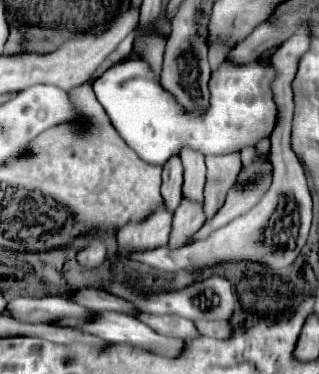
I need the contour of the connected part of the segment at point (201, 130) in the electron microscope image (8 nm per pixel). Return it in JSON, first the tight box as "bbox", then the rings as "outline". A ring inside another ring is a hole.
{"bbox":[94,59,278,167],"outline":[[[126,59],[122,63],[110,67],[100,79],[94,81],[94,93],[96,93],[96,99],[100,101],[100,105],[104,107],[106,115],[110,117],[112,127],[122,137],[122,141],[132,151],[136,151],[136,155],[142,161],[148,161],[148,165],[160,165],[162,167],[168,161],[168,157],[180,155],[180,151],[186,147],[202,153],[204,157],[206,155],[228,155],[228,153],[240,153],[244,147],[254,147],[258,141],[268,139],[276,127],[276,121],[278,121],[278,105],[274,103],[274,95],[272,95],[274,77],[276,77],[276,67],[268,59],[254,59],[248,63],[234,63],[234,61],[224,59],[218,65],[218,69],[212,71],[212,77],[208,81],[210,105],[204,113],[198,113],[198,115],[182,109],[178,105],[176,97],[172,97],[168,91],[164,91],[160,81],[158,81],[158,75],[152,73],[152,67],[142,59]],[[256,129],[262,131],[256,137],[232,135],[232,131],[256,131]]]}

